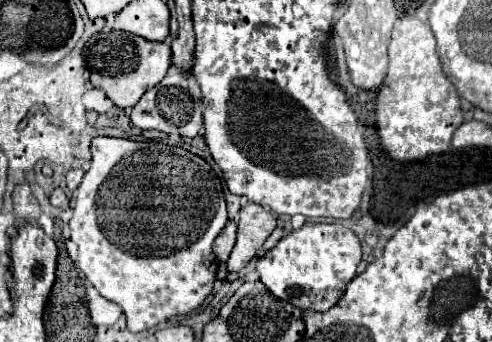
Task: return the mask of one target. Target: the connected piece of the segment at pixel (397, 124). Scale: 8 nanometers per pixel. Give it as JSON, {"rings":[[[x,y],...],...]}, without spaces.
{"rings":[[[402,16],[392,30],[393,27],[392,42],[388,42],[388,56],[392,60],[378,94],[376,122],[380,142],[390,158],[408,162],[424,158],[428,148],[432,154],[448,150],[454,130],[462,124],[462,110],[458,92],[454,94],[454,86],[442,72],[430,26],[416,16]]]}

